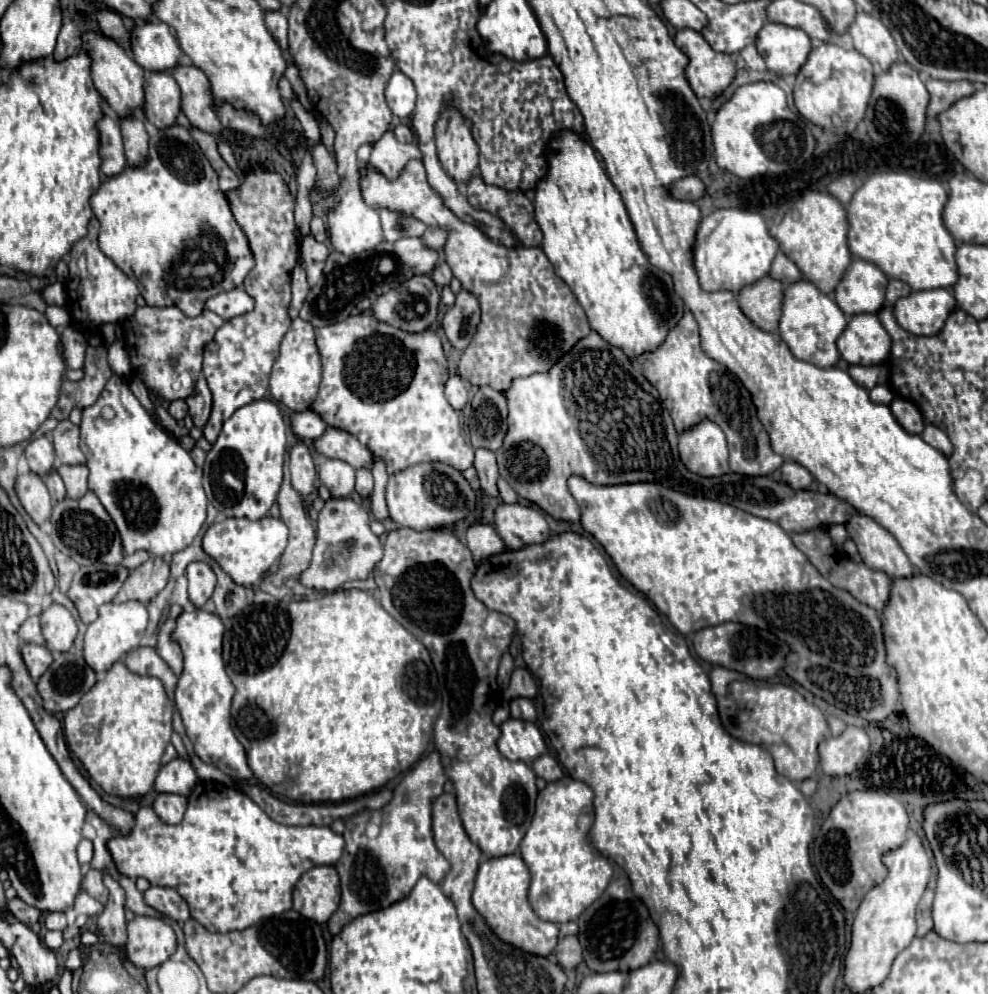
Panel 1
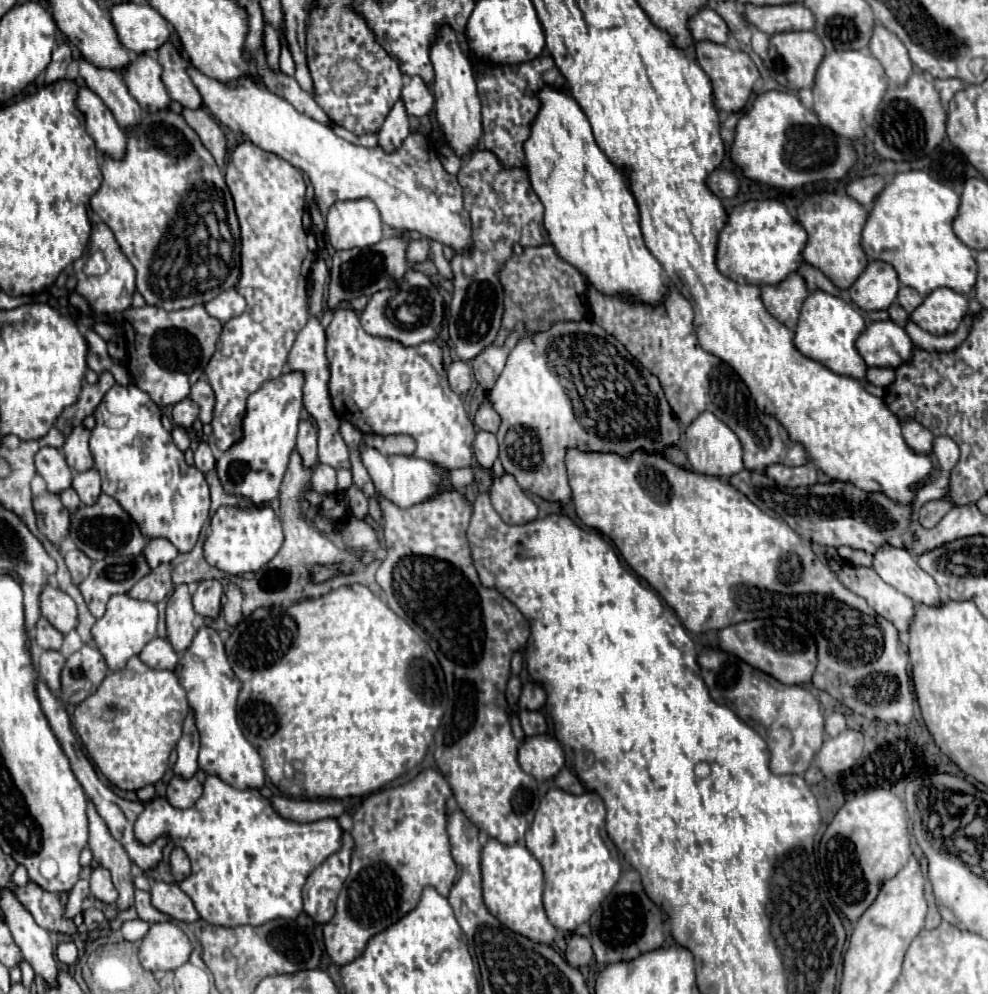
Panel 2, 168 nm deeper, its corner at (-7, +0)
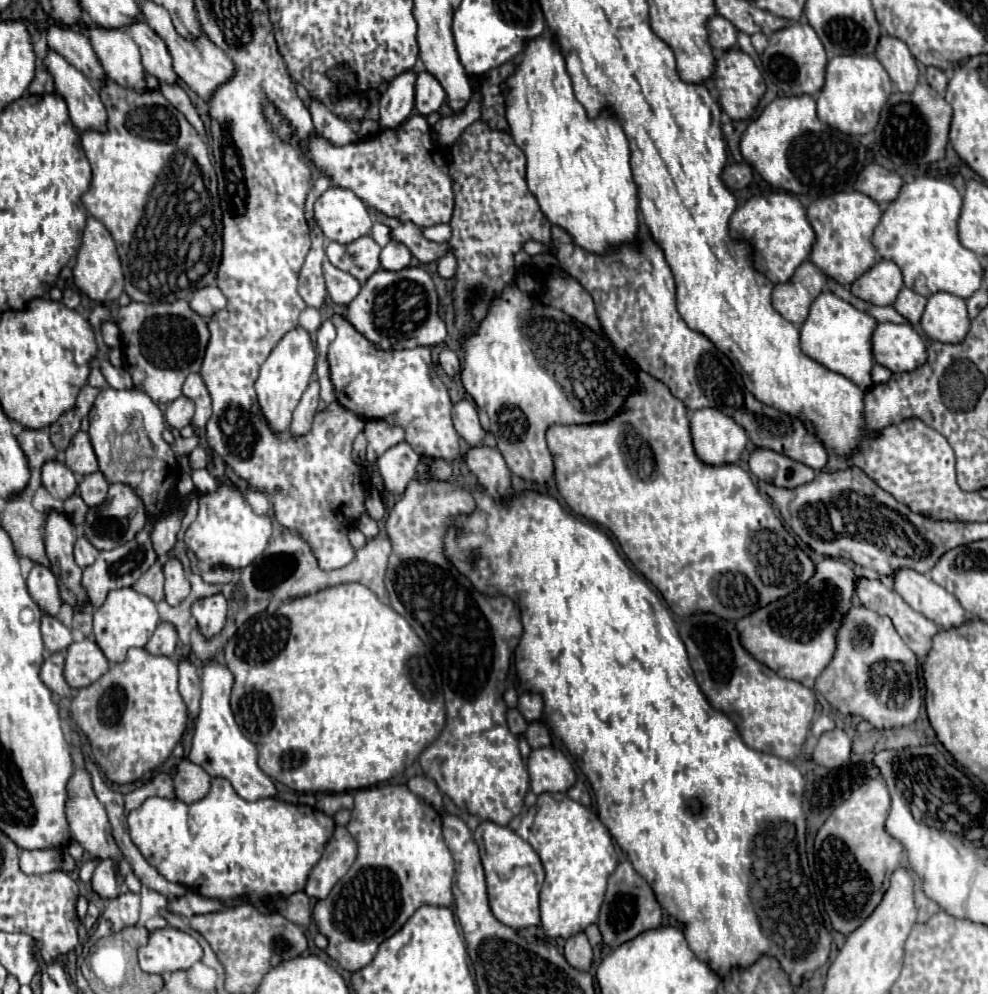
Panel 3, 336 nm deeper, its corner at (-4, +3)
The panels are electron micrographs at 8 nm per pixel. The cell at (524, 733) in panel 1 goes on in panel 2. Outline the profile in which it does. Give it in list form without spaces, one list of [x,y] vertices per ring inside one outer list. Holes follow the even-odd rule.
[[[538,735],[522,743],[518,761],[522,771],[530,773],[536,781],[552,781],[564,767],[564,751],[554,737]]]

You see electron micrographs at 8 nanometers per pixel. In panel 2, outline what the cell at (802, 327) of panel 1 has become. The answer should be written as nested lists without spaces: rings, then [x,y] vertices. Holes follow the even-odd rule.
[[[812,293],[808,295],[808,299],[804,301],[804,307],[800,311],[800,319],[798,319],[798,327],[796,327],[796,337],[794,337],[794,345],[798,347],[798,351],[822,365],[826,365],[830,371],[844,375],[844,377],[854,377],[862,383],[866,383],[866,389],[874,395],[883,398],[886,390],[880,387],[874,387],[866,381],[866,363],[860,357],[858,349],[856,349],[856,339],[860,337],[860,333],[866,329],[866,321],[862,319],[862,315],[850,307],[844,299],[838,299],[830,293]]]

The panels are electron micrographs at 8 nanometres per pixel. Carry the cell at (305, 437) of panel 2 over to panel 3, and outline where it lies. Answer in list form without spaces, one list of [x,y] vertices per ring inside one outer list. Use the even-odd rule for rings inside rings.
[[[311,382],[293,412],[293,422],[289,428],[291,436],[305,436],[311,430],[313,416],[317,412],[317,404],[319,404],[319,384]]]

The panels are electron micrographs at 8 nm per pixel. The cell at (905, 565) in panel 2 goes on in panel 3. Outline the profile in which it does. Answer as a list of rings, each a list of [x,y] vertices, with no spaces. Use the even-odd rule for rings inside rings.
[[[911,568],[895,570],[891,574],[897,594],[917,612],[931,618],[941,630],[959,626],[967,620],[967,612],[957,598],[943,590],[929,574],[919,574]]]

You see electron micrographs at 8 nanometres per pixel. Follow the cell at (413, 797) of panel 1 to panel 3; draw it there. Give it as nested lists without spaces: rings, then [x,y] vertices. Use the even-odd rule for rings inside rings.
[[[383,784],[375,788],[357,790],[355,808],[351,812],[347,830],[357,840],[357,858],[347,870],[347,874],[333,886],[331,894],[315,904],[313,920],[321,934],[325,934],[329,940],[329,946],[325,950],[327,956],[333,958],[343,970],[355,972],[373,960],[379,944],[385,938],[393,936],[419,906],[451,906],[455,862],[441,834],[439,812],[431,804],[421,800],[417,794],[413,794],[407,784]]]

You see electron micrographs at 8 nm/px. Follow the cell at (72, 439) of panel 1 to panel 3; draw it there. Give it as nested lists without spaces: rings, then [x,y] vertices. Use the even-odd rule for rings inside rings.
[[[77,432],[75,438],[71,440],[71,446],[65,450],[65,464],[71,468],[77,476],[85,476],[91,472],[97,472],[97,458],[93,452],[93,446],[89,442],[87,432]]]

